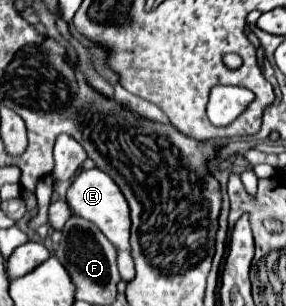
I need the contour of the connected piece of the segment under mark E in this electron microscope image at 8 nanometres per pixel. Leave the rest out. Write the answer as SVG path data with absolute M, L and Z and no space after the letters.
M98 168L82 170L74 178L72 186L68 188L66 202L68 202L74 216L86 218L92 224L96 224L100 228L100 232L116 246L116 250L118 250L118 270L120 270L120 276L128 282L134 276L134 262L132 262L130 244L128 244L128 238L130 238L130 210L128 210L126 198L122 196L122 192L114 184L114 180Z

